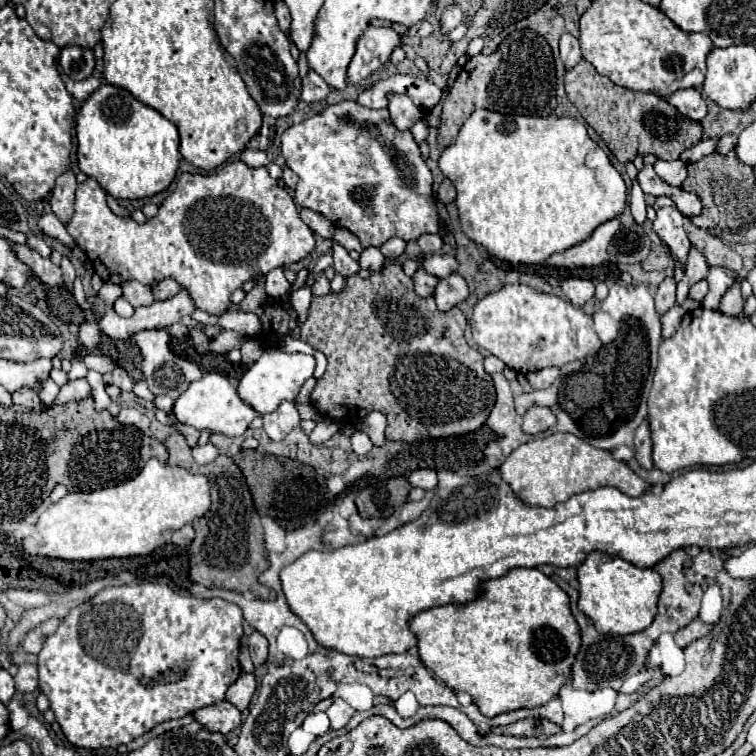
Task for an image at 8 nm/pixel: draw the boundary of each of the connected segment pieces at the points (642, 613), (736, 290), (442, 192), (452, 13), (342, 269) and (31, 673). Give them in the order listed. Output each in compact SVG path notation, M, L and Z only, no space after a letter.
M592 551L578 567L580 601L578 607L592 619L600 633L638 633L650 627L662 591L662 577L654 569L640 569L622 557Z
M736 283L734 287L730 287L724 293L724 297L720 301L720 311L726 313L726 315L734 315L736 317L742 311L742 305L744 305L744 301L742 301L742 295L740 295L740 283Z
M444 179L444 181L440 183L438 199L440 199L442 203L448 203L448 201L454 201L454 199L456 199L456 189L454 189L454 183L452 183L452 181Z
M448 7L446 13L444 13L444 19L442 19L442 29L444 29L444 33L448 33L448 31L452 31L456 25L460 25L460 21L462 21L460 9Z
M334 243L334 269L342 277L350 277L350 275L356 275L358 273L360 265L348 255L346 249L342 249L342 245Z
M20 665L16 677L14 677L16 689L22 693L32 693L38 687L38 671L36 665Z

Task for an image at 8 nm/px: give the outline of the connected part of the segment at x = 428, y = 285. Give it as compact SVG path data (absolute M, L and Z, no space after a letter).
M422 269L416 271L416 275L414 275L414 287L416 287L416 295L418 297L430 297L434 293L436 285L438 285L436 277L430 277L428 273L422 273Z

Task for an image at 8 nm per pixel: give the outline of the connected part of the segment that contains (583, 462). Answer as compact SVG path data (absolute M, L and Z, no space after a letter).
M554 433L550 437L534 439L520 445L500 465L498 471L522 501L540 507L554 507L556 503L568 501L576 493L594 491L606 485L618 487L630 497L640 497L650 487L624 461L614 459L610 451L596 449L572 433Z

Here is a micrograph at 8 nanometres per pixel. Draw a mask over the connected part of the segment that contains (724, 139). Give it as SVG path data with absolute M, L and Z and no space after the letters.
M722 135L716 143L716 151L718 155L728 155L732 149L736 147L736 135Z

